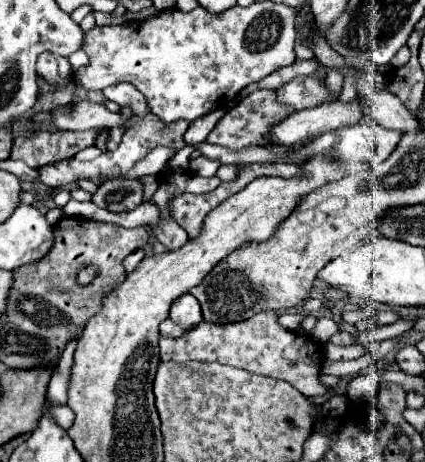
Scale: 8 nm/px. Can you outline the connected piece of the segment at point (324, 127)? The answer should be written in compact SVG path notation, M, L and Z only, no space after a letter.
M359 97L349 103L325 103L323 107L311 107L287 115L271 127L269 137L273 143L279 145L295 145L301 141L309 141L323 131L335 131L347 125L355 125L363 117L365 105Z

